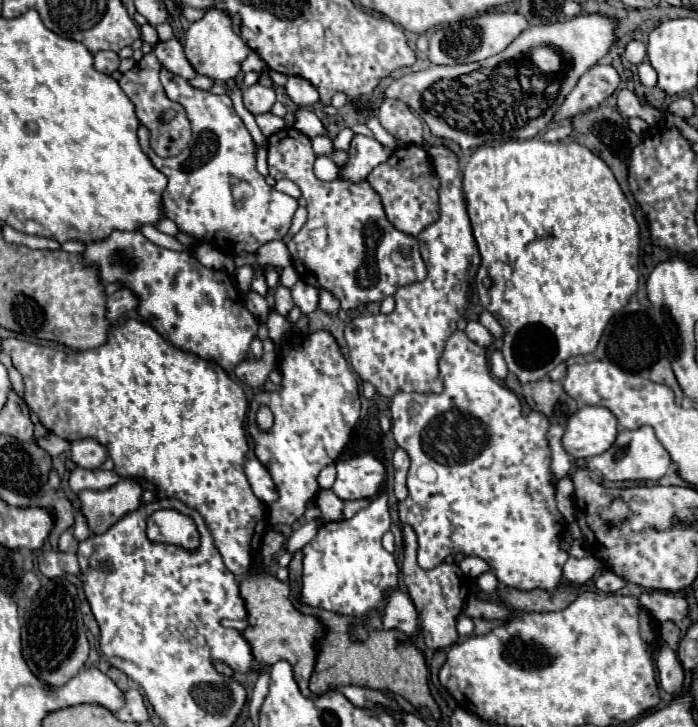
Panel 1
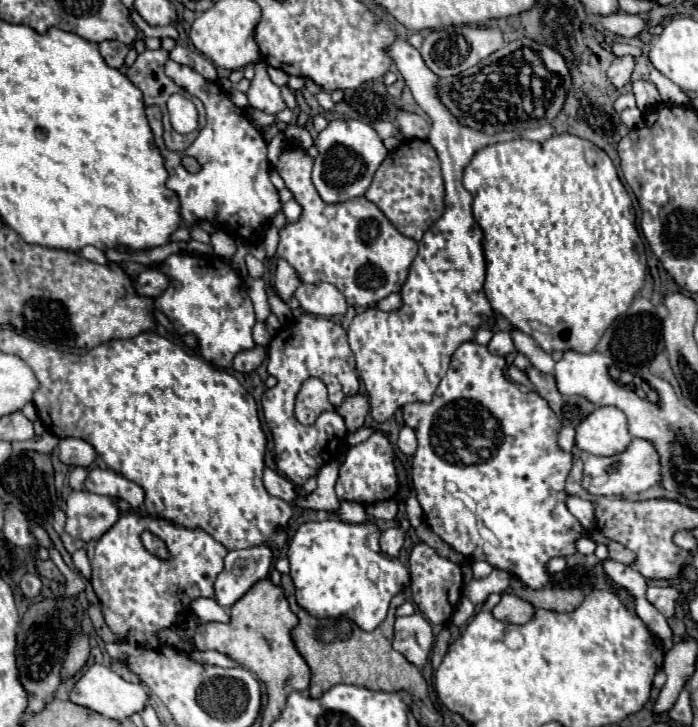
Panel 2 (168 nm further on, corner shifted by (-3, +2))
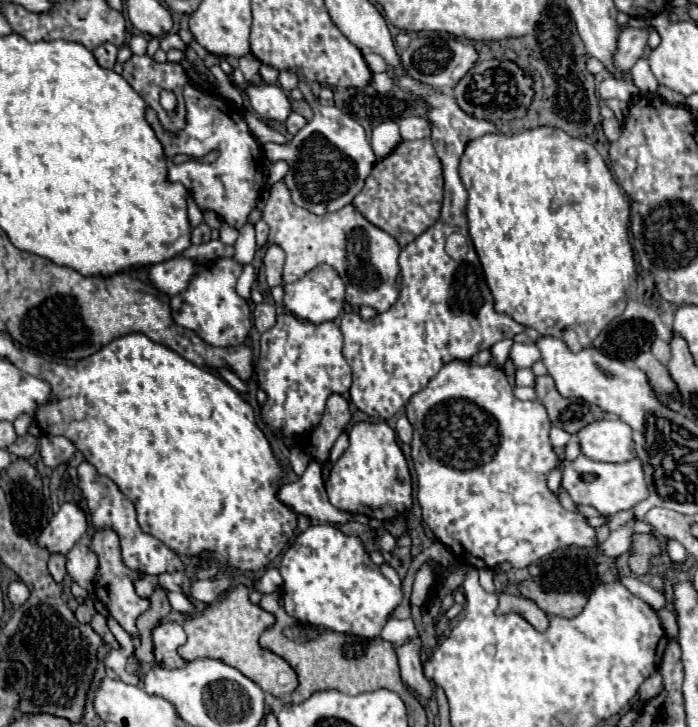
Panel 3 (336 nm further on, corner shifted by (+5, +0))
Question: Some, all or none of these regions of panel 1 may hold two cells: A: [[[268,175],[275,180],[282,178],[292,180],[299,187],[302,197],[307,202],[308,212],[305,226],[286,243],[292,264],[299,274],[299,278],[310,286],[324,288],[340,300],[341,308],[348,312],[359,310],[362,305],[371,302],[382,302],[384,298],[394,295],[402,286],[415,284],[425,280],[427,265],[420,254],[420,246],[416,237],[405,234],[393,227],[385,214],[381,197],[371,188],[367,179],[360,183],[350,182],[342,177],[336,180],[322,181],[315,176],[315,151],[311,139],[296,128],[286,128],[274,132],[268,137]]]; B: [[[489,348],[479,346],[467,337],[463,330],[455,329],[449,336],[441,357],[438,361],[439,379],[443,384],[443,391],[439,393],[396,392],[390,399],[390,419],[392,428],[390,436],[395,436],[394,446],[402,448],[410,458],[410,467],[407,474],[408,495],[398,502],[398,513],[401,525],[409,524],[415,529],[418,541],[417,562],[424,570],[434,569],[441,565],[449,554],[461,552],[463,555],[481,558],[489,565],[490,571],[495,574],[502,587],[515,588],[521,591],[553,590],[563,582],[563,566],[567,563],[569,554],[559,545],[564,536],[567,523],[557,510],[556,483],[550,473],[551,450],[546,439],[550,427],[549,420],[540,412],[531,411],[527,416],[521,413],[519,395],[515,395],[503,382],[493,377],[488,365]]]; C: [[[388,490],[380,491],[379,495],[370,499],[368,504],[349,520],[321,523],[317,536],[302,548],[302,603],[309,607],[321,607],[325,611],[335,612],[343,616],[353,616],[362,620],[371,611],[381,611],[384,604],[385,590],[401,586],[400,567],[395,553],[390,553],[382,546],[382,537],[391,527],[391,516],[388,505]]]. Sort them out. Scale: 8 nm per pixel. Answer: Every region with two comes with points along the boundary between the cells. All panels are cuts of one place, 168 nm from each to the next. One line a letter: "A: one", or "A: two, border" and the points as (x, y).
A: one
B: one
C: one

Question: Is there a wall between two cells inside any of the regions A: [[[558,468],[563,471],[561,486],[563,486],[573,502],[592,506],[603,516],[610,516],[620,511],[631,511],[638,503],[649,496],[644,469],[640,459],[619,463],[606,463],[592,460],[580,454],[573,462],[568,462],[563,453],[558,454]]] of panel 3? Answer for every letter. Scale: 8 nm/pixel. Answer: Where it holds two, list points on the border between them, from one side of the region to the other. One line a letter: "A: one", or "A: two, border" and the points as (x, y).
A: one

